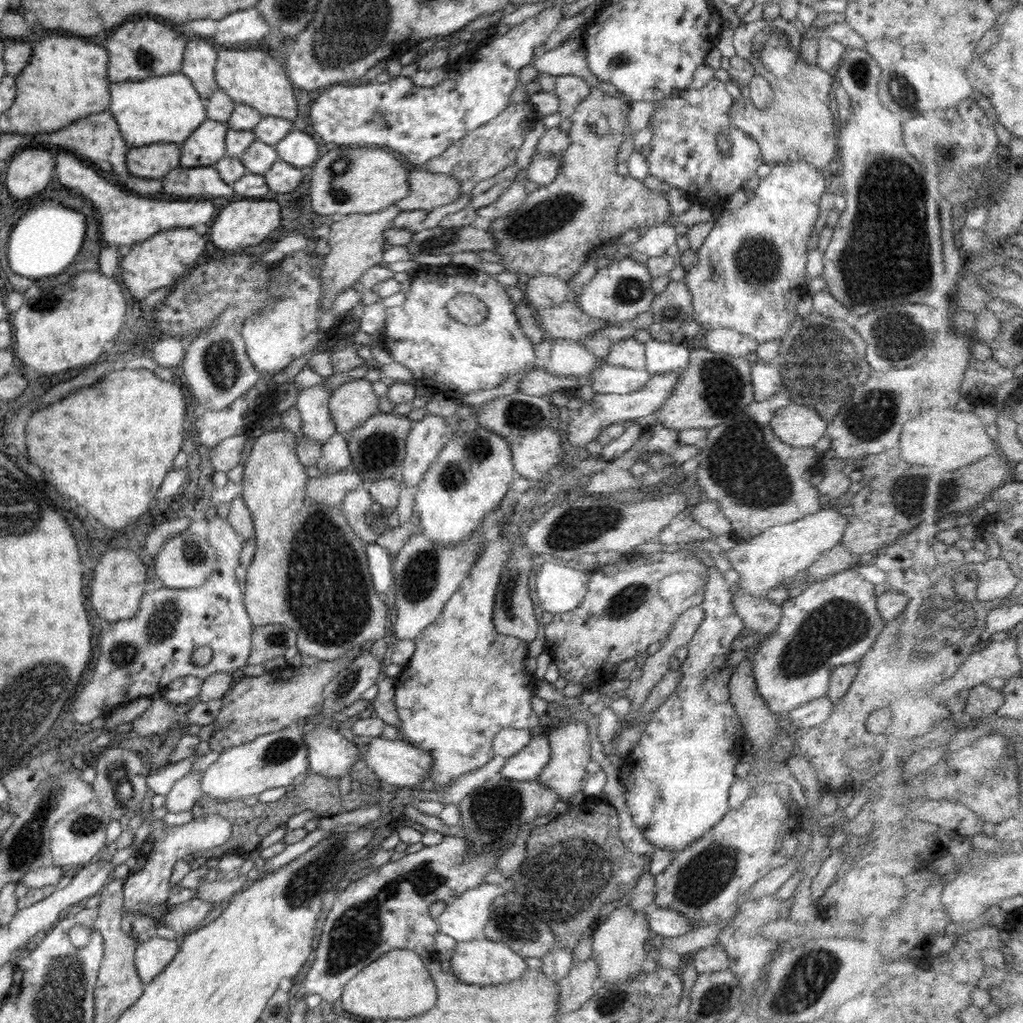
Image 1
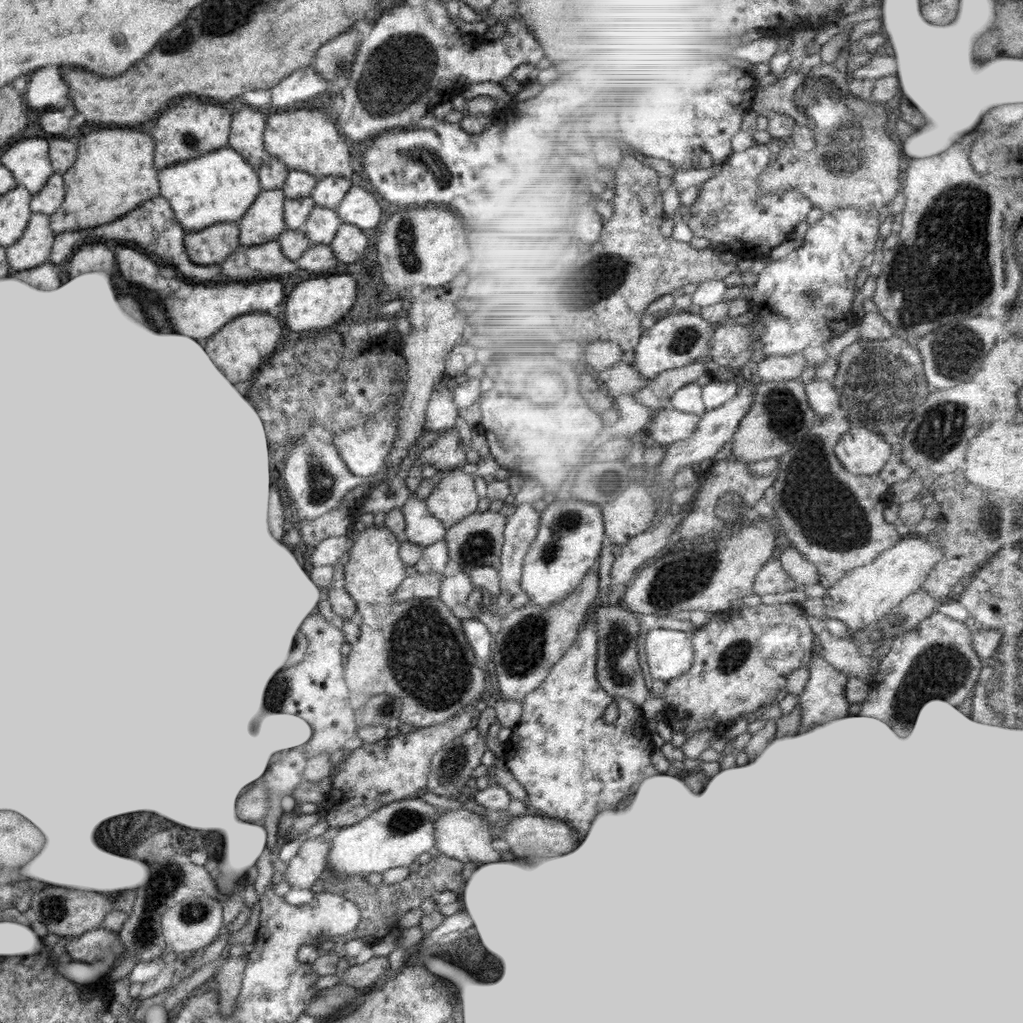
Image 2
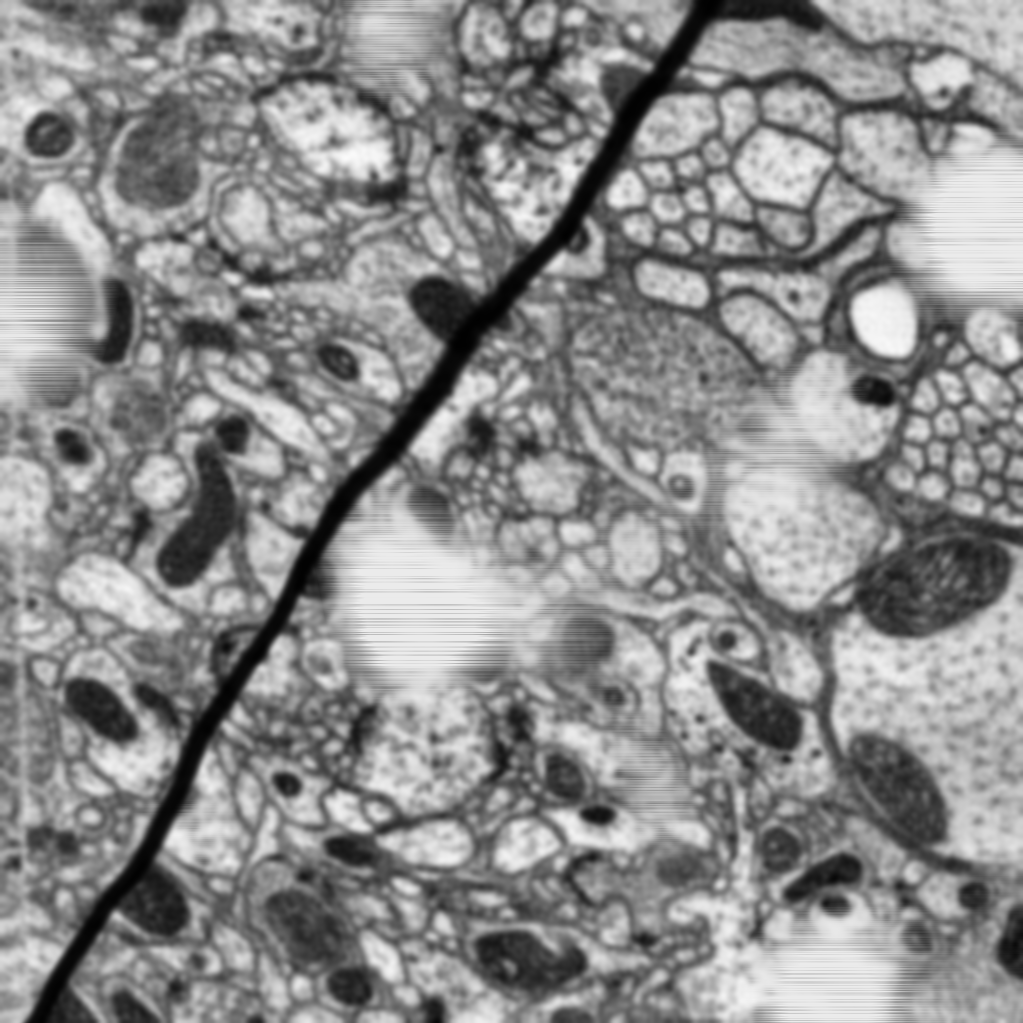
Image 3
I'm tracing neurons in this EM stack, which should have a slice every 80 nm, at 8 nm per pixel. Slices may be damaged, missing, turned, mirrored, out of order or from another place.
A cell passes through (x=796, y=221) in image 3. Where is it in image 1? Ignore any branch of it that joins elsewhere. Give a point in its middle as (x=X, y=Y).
(x=152, y=161)

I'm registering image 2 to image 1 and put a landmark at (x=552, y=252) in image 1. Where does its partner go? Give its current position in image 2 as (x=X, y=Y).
(x=609, y=314)

